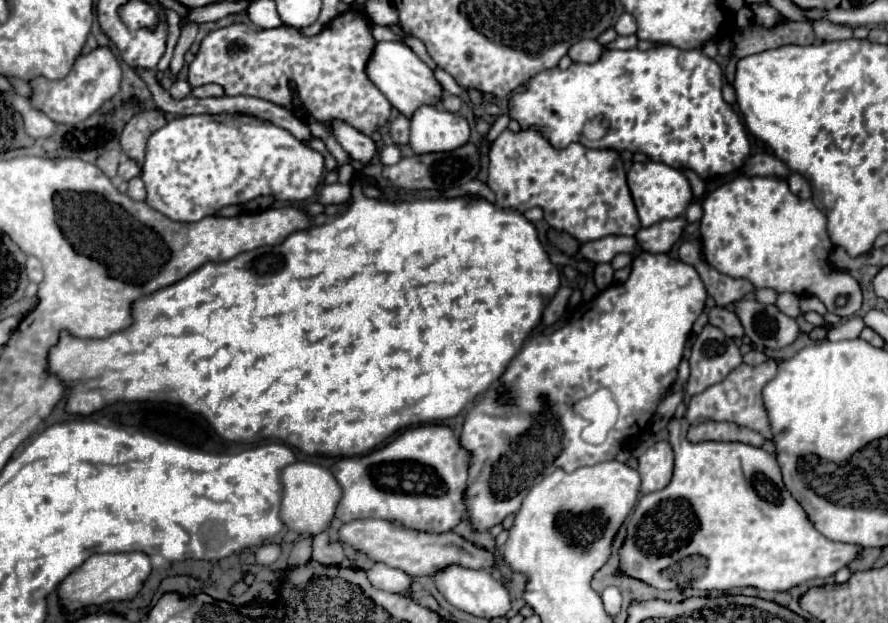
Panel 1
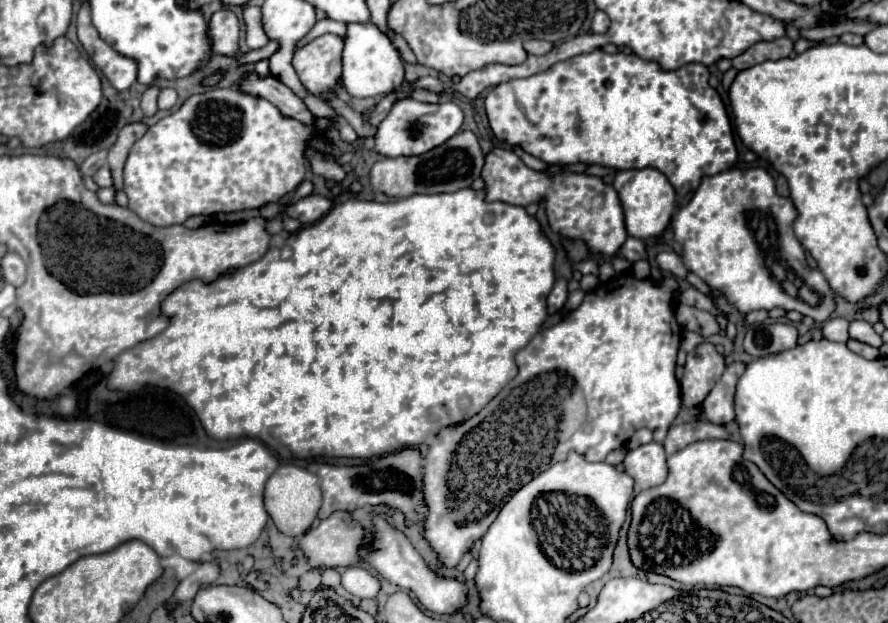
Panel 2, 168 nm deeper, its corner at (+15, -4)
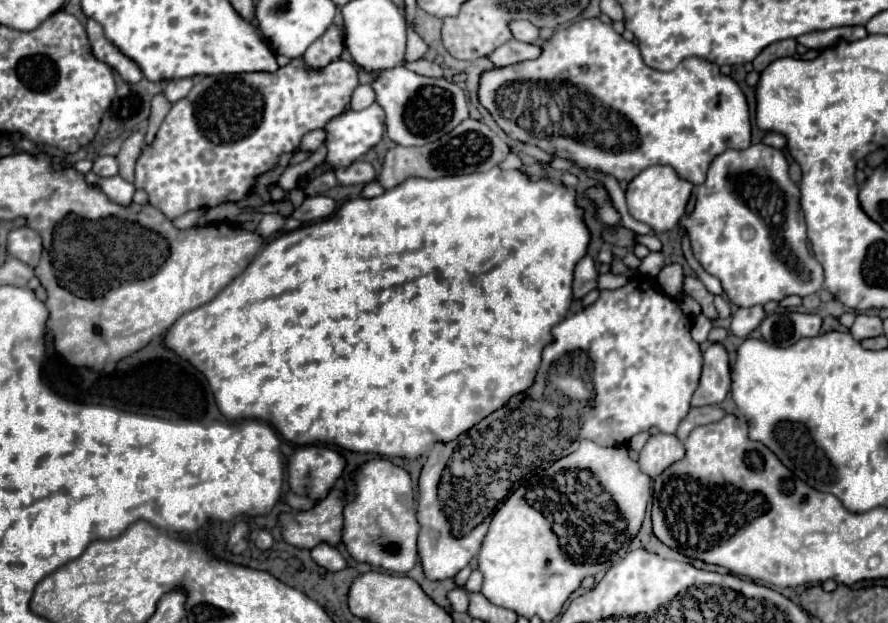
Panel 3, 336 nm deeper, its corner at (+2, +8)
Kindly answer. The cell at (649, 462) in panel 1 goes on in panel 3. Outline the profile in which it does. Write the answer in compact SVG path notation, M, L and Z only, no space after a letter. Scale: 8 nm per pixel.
M655 434L647 440L643 450L639 452L639 466L641 470L655 478L671 464L685 458L683 442L673 434Z

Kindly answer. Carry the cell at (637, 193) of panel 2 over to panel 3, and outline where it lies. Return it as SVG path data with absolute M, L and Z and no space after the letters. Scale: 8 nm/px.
M649 166L629 182L625 192L627 208L635 220L649 224L655 232L667 232L673 230L679 218L685 214L685 206L689 202L691 190L693 184L679 178L679 174L671 166Z

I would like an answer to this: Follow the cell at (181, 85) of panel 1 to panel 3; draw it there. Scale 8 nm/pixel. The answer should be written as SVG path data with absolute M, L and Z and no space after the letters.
M181 78L181 80L171 80L165 88L165 96L169 102L177 102L181 98L185 98L193 88L193 80L191 78Z

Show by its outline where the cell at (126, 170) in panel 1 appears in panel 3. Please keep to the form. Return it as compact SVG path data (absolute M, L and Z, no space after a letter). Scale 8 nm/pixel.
M101 156L93 162L93 172L99 176L115 176L119 172L117 160L113 156Z

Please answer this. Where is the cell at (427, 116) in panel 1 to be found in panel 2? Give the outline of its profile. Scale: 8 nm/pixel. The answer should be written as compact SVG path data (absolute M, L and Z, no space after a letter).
M402 98L396 100L386 114L386 118L378 124L376 136L374 136L374 150L382 156L416 156L424 154L440 144L444 144L448 138L452 138L460 126L462 126L464 114L458 104L454 102L438 102L438 104L426 104L418 102L414 98Z

